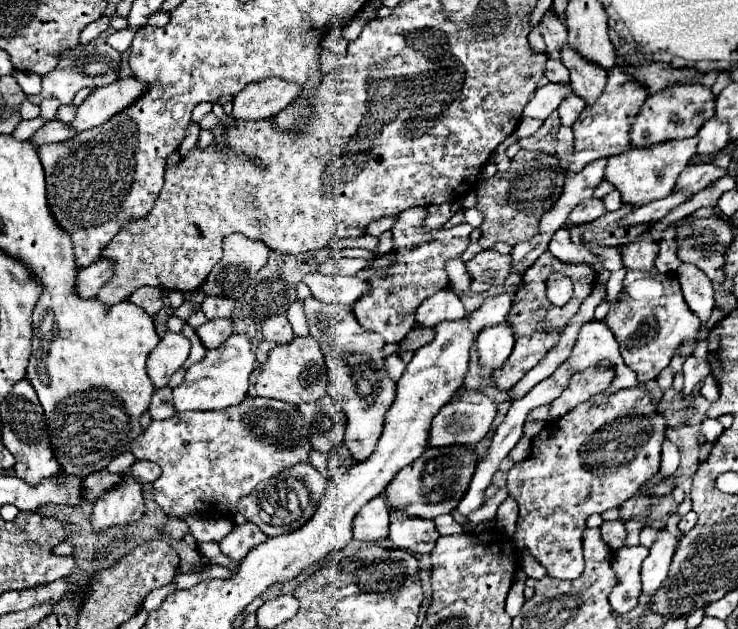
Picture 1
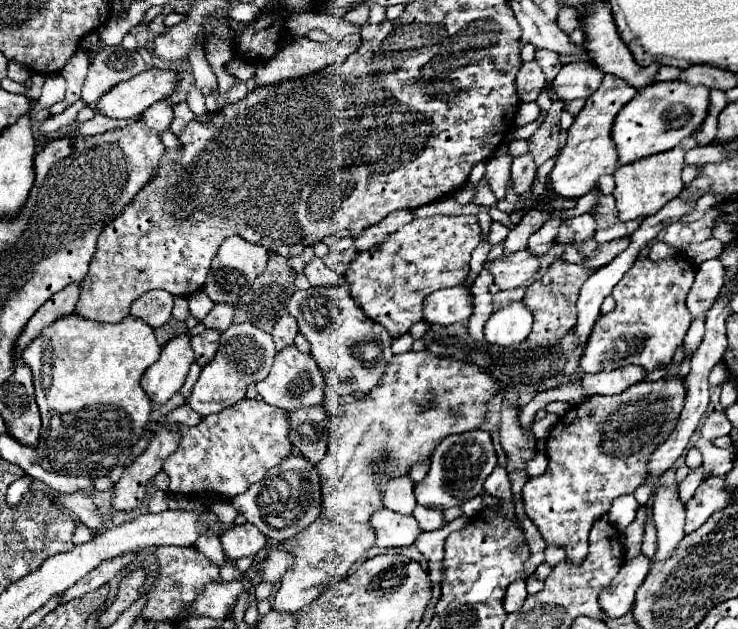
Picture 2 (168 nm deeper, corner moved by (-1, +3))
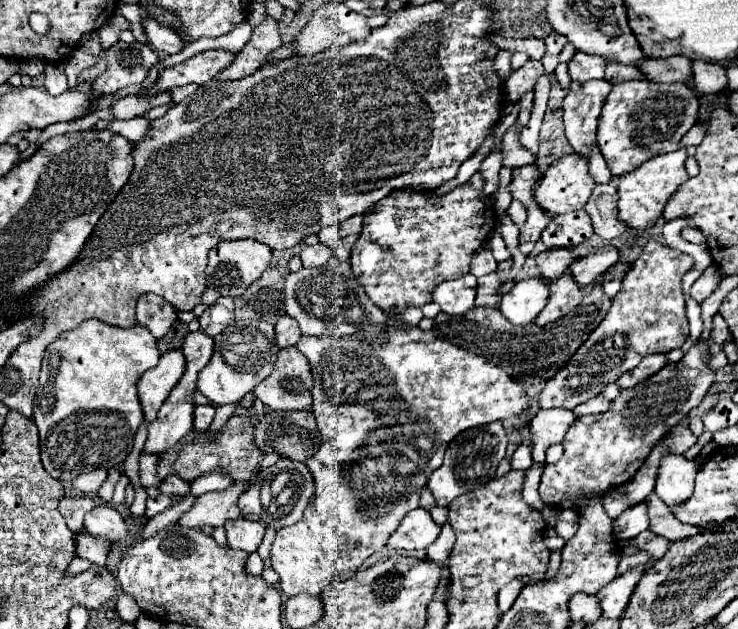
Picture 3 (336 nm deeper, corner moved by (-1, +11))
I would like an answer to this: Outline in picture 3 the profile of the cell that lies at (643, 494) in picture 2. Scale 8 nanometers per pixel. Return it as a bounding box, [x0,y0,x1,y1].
[614,503,648,537]

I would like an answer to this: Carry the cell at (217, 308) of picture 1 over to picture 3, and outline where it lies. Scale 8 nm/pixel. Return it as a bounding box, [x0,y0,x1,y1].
[198,297,234,337]

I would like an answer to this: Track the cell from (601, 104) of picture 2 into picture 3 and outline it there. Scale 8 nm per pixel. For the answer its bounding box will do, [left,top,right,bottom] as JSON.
[534,153,594,217]

